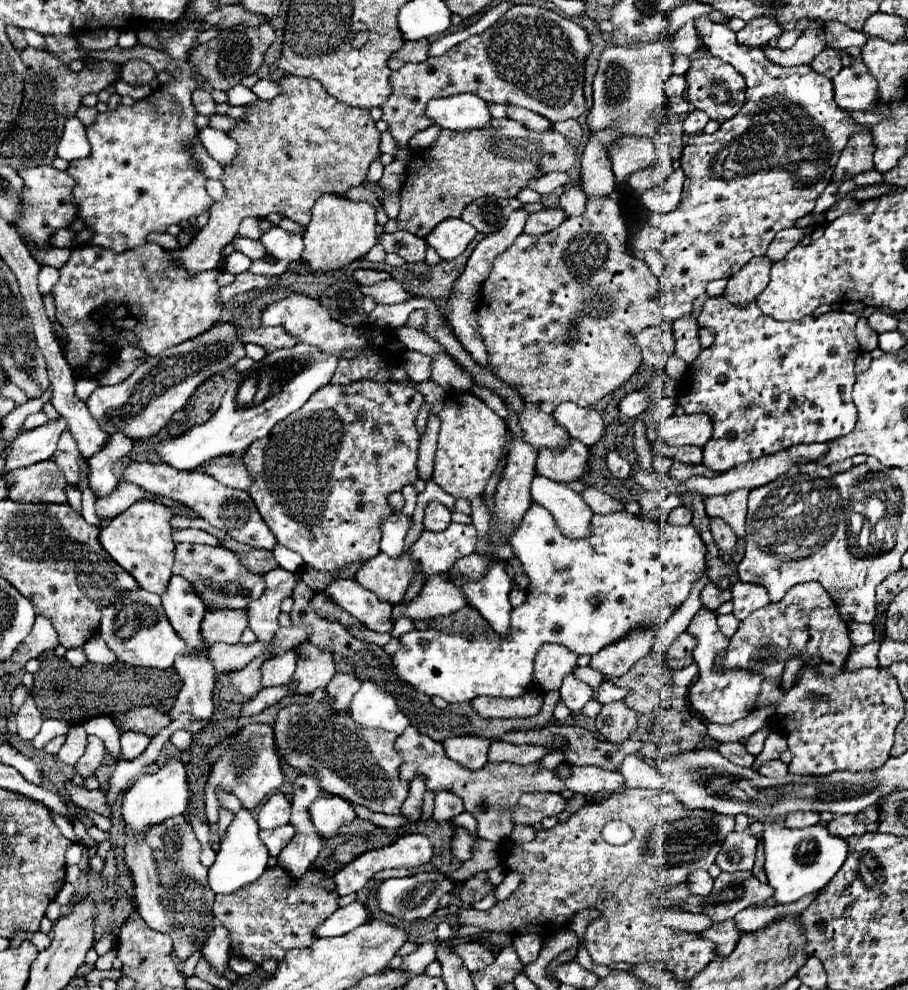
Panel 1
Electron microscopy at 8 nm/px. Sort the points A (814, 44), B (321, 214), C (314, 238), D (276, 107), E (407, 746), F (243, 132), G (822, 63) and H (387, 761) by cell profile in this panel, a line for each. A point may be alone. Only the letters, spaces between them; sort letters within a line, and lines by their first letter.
A
B C
D F
E
G
H

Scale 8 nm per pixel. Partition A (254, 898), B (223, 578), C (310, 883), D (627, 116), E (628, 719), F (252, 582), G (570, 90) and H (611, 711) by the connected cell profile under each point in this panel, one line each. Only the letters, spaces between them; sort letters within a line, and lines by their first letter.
A C
B F
D
E H
G

